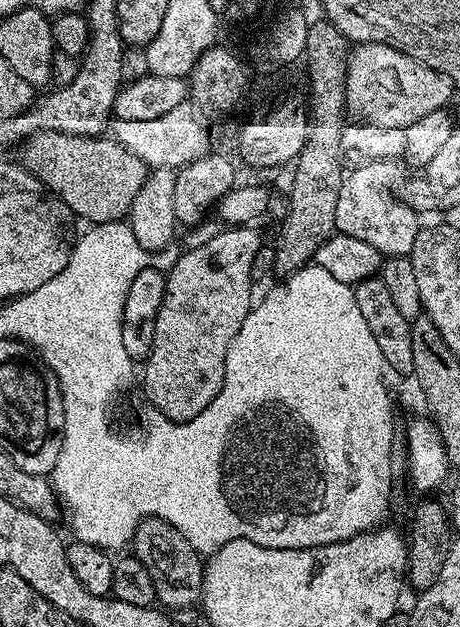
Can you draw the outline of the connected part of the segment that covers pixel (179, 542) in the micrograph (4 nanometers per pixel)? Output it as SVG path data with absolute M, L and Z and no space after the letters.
M144 518L133 533L131 554L140 560L143 568L147 568L151 584L155 584L157 602L162 607L170 611L185 610L200 603L201 585L205 579L202 555L171 524L162 518Z

